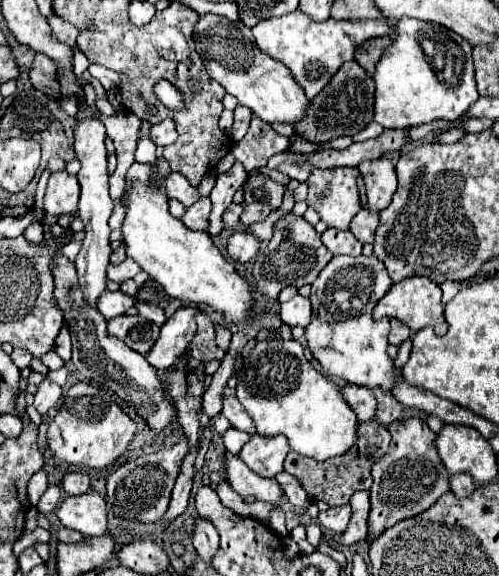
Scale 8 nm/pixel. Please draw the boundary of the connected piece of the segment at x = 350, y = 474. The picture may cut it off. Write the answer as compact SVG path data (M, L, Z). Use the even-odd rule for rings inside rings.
M360 422L358 426L360 426L358 428L360 430L358 442L354 444L354 450L350 450L350 454L342 454L342 458L330 458L330 462L316 462L312 458L300 456L298 452L292 452L292 450L288 452L286 462L284 462L284 470L300 480L302 488L306 490L306 494L312 502L324 500L330 506L348 504L348 500L354 492L370 490L370 486L372 486L370 468L380 456L384 456L388 452L390 432L384 426L380 426L378 422Z

